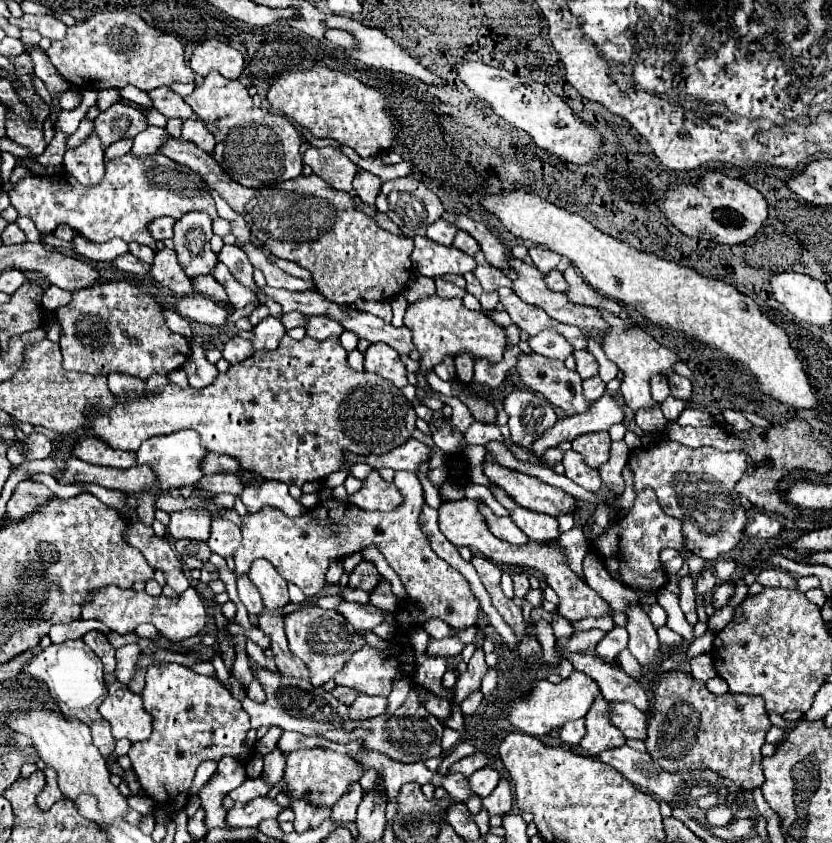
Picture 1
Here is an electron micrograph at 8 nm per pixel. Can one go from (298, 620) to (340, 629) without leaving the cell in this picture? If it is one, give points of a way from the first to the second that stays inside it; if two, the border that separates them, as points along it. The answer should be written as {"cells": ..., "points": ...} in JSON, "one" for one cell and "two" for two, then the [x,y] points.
{"cells":"one","points":[[319,624]]}

